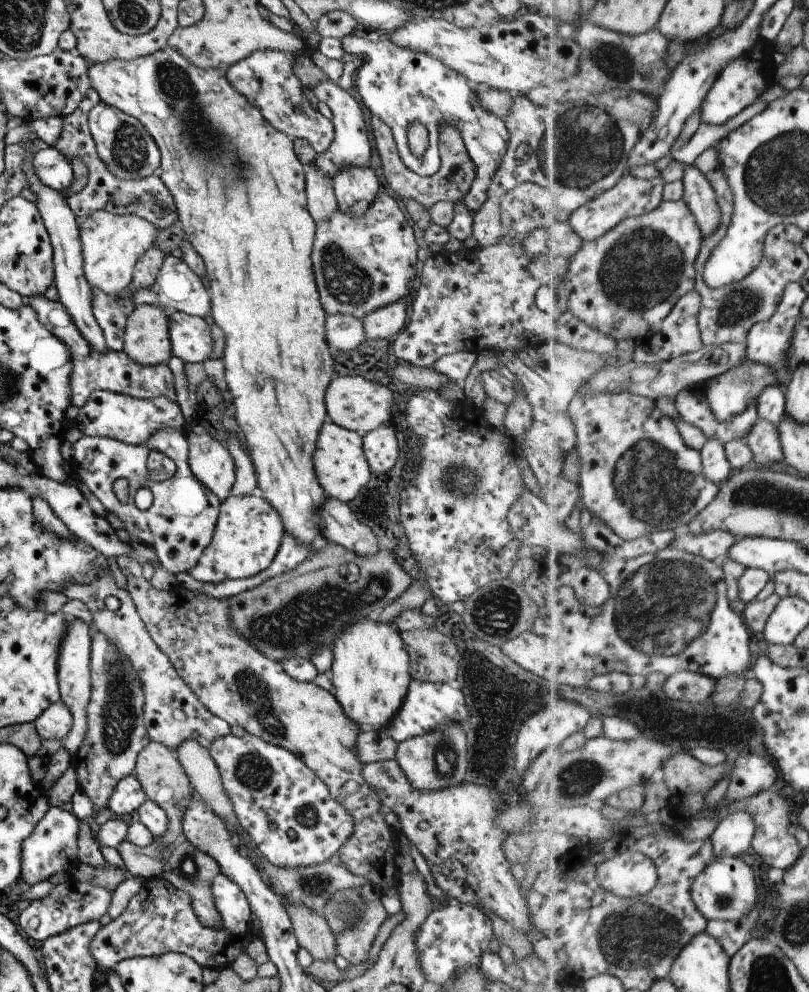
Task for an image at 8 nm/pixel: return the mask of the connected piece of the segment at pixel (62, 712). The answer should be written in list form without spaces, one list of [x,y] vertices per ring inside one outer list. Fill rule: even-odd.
[[[60,700],[51,703],[32,722],[36,733],[41,739],[63,739],[70,731],[72,725],[72,714]]]

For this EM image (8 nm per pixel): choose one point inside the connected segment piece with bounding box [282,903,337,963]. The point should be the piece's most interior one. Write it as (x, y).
(311, 931)

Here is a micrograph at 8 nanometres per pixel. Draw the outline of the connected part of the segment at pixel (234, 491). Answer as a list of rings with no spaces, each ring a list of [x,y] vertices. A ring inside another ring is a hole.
[[[231,437],[225,441],[225,444],[230,457],[234,460],[234,481],[229,496],[249,495],[253,492],[253,488],[257,487],[257,479],[251,459],[240,447],[237,438]]]

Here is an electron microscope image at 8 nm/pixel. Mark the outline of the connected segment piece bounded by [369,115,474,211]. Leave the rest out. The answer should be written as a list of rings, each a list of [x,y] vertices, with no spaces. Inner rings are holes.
[[[371,115],[369,128],[371,128],[373,144],[375,144],[375,150],[377,150],[377,156],[379,156],[381,162],[381,174],[383,174],[383,178],[385,178],[390,190],[400,198],[414,200],[427,211],[428,208],[431,208],[439,201],[460,202],[461,198],[469,190],[474,177],[474,166],[464,149],[460,132],[455,127],[445,126],[443,123],[438,126],[439,165],[434,173],[421,177],[407,170],[403,163],[398,161],[392,132],[385,123],[381,122],[375,115]]]

